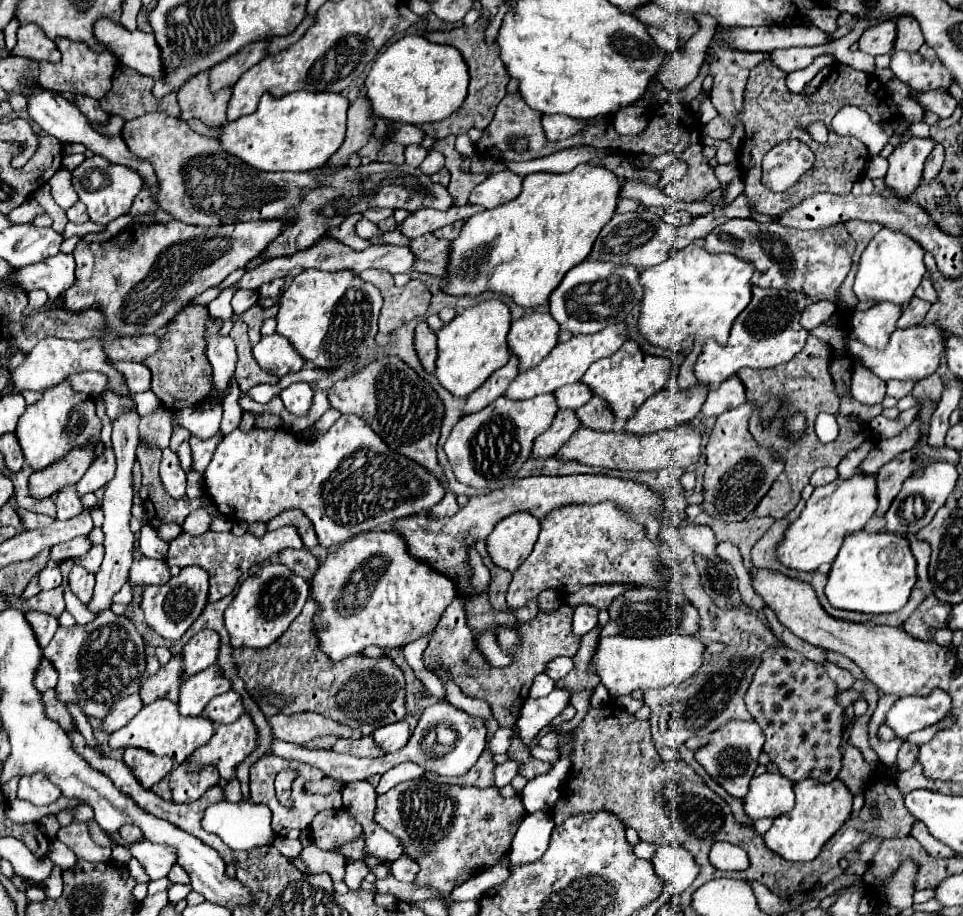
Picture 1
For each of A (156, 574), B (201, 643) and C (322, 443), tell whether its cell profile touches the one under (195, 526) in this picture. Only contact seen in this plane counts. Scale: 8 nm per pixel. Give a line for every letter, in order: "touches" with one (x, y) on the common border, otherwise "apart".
A: apart
B: apart
C: touches (212, 500)

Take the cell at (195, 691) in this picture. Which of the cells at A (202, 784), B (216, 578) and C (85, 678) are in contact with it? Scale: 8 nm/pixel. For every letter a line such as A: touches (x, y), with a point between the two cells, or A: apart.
A: apart
B: apart
C: apart

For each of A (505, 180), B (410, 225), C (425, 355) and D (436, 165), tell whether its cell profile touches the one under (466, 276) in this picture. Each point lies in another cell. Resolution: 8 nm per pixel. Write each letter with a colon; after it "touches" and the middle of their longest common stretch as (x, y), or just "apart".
A: touches (510, 199)
B: touches (475, 214)
C: apart
D: apart

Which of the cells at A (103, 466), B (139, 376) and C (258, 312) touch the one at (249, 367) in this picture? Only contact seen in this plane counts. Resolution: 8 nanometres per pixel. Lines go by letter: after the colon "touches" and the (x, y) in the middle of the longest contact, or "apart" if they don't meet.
A: apart
B: apart
C: touches (246, 331)

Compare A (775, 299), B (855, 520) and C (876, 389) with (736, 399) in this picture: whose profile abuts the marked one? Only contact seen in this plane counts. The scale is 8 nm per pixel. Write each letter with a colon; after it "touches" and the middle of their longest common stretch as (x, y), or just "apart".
A: touches (723, 381)
B: apart
C: apart

